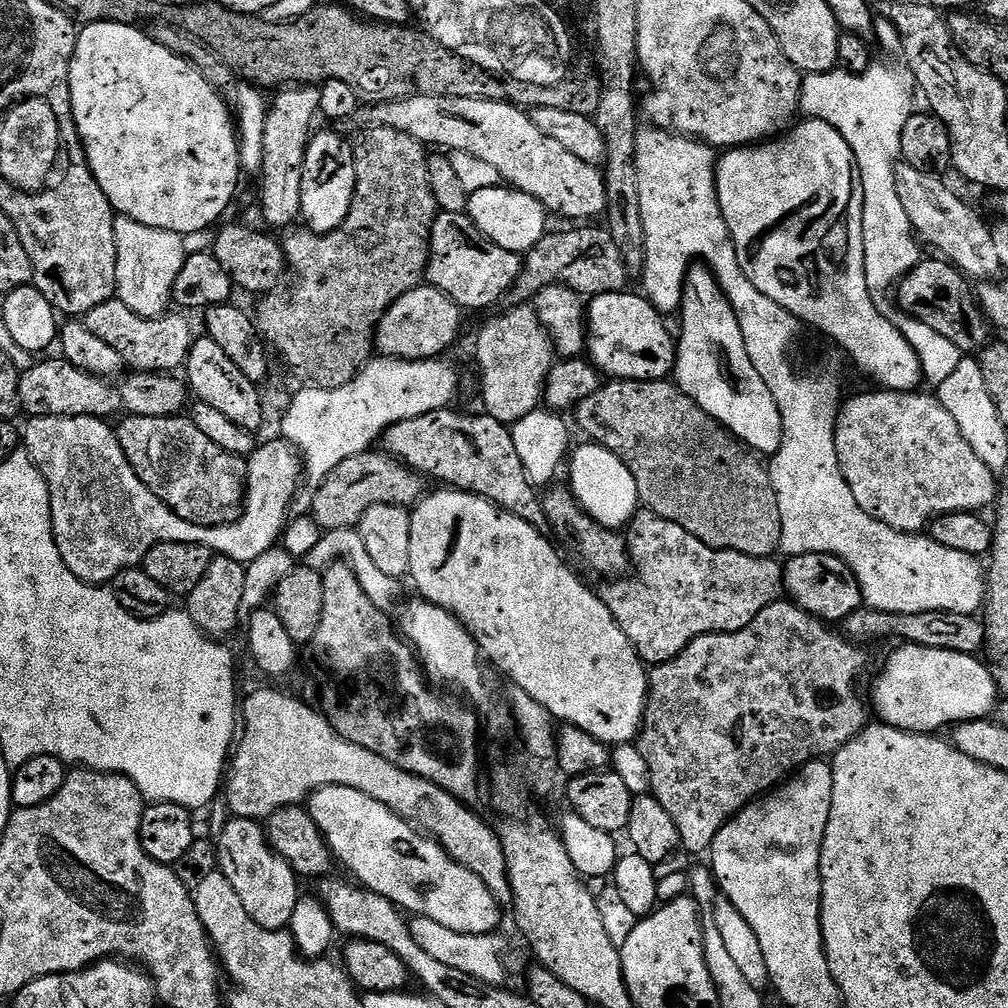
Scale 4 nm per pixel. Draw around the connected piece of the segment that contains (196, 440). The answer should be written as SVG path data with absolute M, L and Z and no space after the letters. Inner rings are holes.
M125 415L123 419L115 433L126 462L134 466L134 474L178 518L186 518L186 522L203 528L217 528L239 517L246 495L246 464L241 457L222 450L222 446L214 446L183 415Z

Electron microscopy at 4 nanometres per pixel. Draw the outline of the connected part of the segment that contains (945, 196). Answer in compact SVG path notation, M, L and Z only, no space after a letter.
M900 162L896 165L896 185L898 186L898 198L902 198L902 206L906 209L906 218L910 218L912 230L925 245L937 248L939 255L949 264L955 264L965 276L975 278L977 281L988 282L1001 275L1002 269L998 262L998 253L994 247L992 228L982 217L976 216L976 212L955 192L943 184L939 175L931 176L922 170L914 170L914 166Z

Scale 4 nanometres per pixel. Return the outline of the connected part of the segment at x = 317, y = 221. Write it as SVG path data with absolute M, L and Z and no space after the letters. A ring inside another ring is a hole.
M317 131L308 141L306 162L302 166L302 210L303 223L311 232L323 236L338 230L350 214L350 206L356 189L356 154L351 143L348 144L336 132Z

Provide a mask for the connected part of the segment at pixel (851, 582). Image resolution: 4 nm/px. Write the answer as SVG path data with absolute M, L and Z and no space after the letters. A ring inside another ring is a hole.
M806 553L793 556L783 565L784 592L791 603L797 604L812 616L825 622L842 622L854 610L862 607L864 600L859 582L846 562L836 556Z

